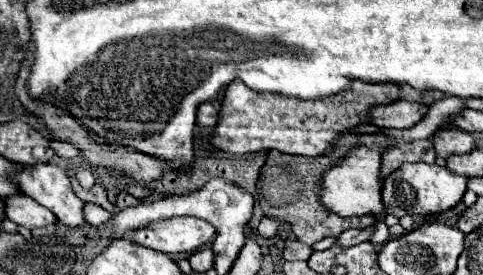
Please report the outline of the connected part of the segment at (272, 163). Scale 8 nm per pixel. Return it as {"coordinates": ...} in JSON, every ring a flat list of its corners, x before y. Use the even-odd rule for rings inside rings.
{"coordinates":[[350,133,350,135,342,135,336,141,332,141,332,149,324,155,318,157,302,157,302,155,286,155,280,151,270,151,266,157,266,163,260,169,260,177,258,177,258,199,260,199,260,207,264,211,266,217,270,219,278,219,280,223,288,223,294,231,294,235,298,237,298,241,306,243,306,245,314,245,326,237,338,237,342,231,354,227,354,229,366,229,370,225,376,223,376,219,372,217,336,217,334,213,328,213,320,201,318,201,318,193,320,193,320,177,322,173,332,167,334,163,338,163,338,159,346,157,346,153,358,145,358,133]]}

